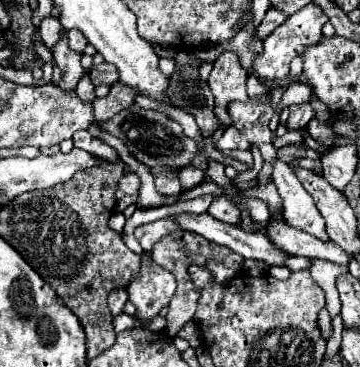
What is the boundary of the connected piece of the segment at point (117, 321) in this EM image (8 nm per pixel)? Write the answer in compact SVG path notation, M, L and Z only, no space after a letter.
M120 313L120 315L114 317L114 331L116 331L116 333L120 333L120 331L124 331L124 329L132 329L132 327L136 327L136 325L138 325L138 321L136 321L134 317L126 315L126 313Z

